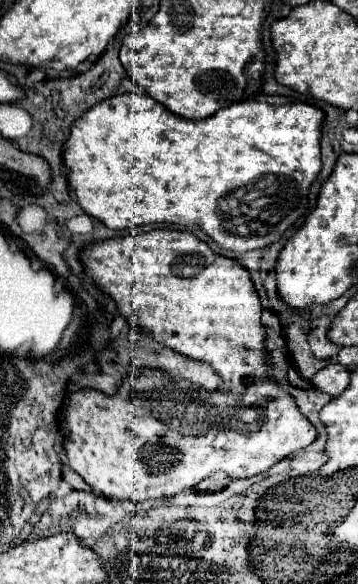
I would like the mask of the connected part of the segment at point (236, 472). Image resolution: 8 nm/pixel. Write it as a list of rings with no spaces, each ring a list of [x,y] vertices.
[[[162,229],[162,231],[150,231],[150,233],[140,233],[140,235],[128,235],[125,237],[118,237],[118,239],[108,239],[108,241],[100,241],[100,243],[94,243],[90,247],[84,249],[82,253],[82,261],[86,265],[86,271],[88,275],[96,281],[96,285],[106,291],[108,295],[112,295],[112,299],[118,303],[118,307],[122,309],[124,315],[128,315],[130,319],[136,319],[138,325],[152,333],[154,339],[182,355],[188,355],[188,357],[194,357],[194,359],[200,359],[200,361],[206,361],[210,363],[222,377],[224,381],[224,389],[222,391],[204,391],[204,389],[198,389],[194,383],[190,381],[184,381],[184,379],[170,379],[168,375],[162,375],[160,371],[144,371],[144,373],[136,373],[136,375],[130,375],[122,387],[118,389],[116,395],[108,397],[104,393],[98,393],[98,391],[76,391],[72,393],[66,403],[64,403],[64,409],[62,409],[62,415],[60,415],[60,429],[64,433],[64,465],[72,467],[90,487],[94,493],[106,497],[106,499],[112,499],[112,501],[146,501],[146,499],[170,499],[186,489],[192,489],[196,487],[200,481],[204,481],[206,477],[210,477],[212,473],[226,473],[228,477],[232,479],[248,479],[248,477],[254,477],[254,475],[260,475],[260,473],[266,473],[272,465],[280,463],[282,459],[294,455],[296,451],[312,445],[318,437],[314,425],[300,413],[294,397],[272,377],[272,361],[270,361],[270,353],[266,349],[266,327],[262,325],[260,321],[260,315],[262,315],[262,303],[260,303],[260,297],[258,297],[258,291],[254,289],[254,283],[252,283],[252,277],[250,277],[250,271],[246,267],[242,267],[238,261],[234,259],[228,259],[224,255],[218,255],[214,253],[204,241],[200,241],[196,235],[188,233],[188,231],[168,231],[168,229]]]

